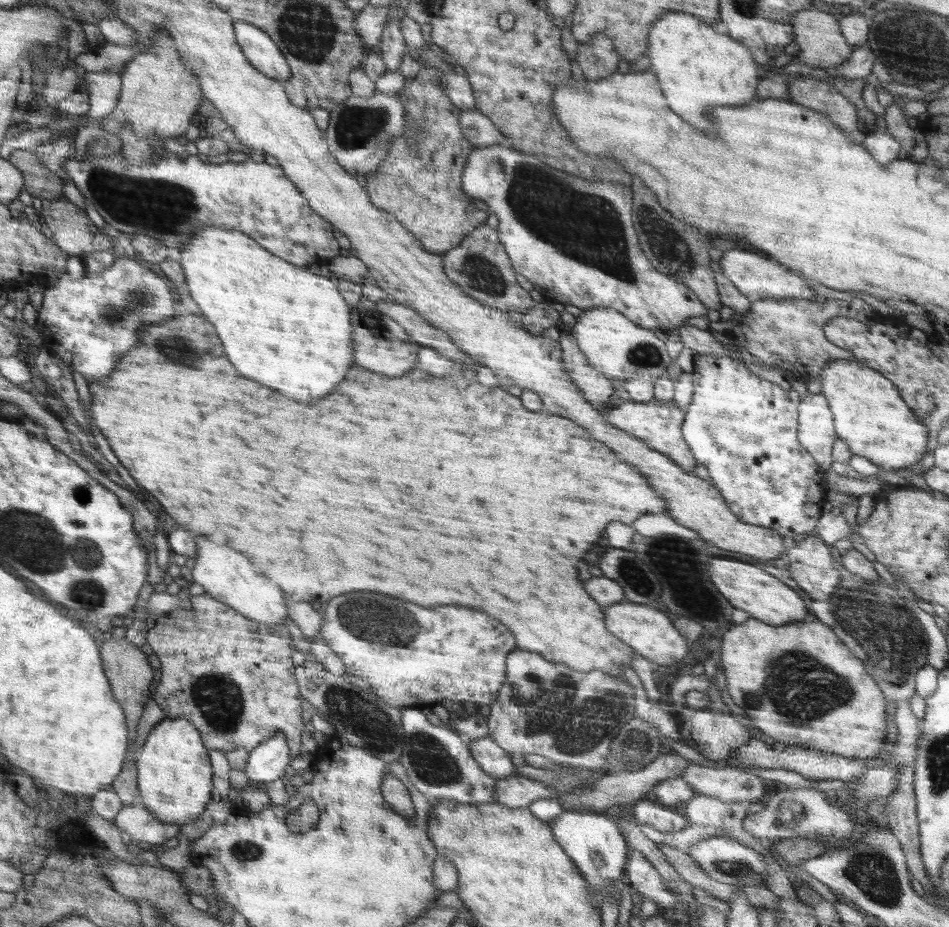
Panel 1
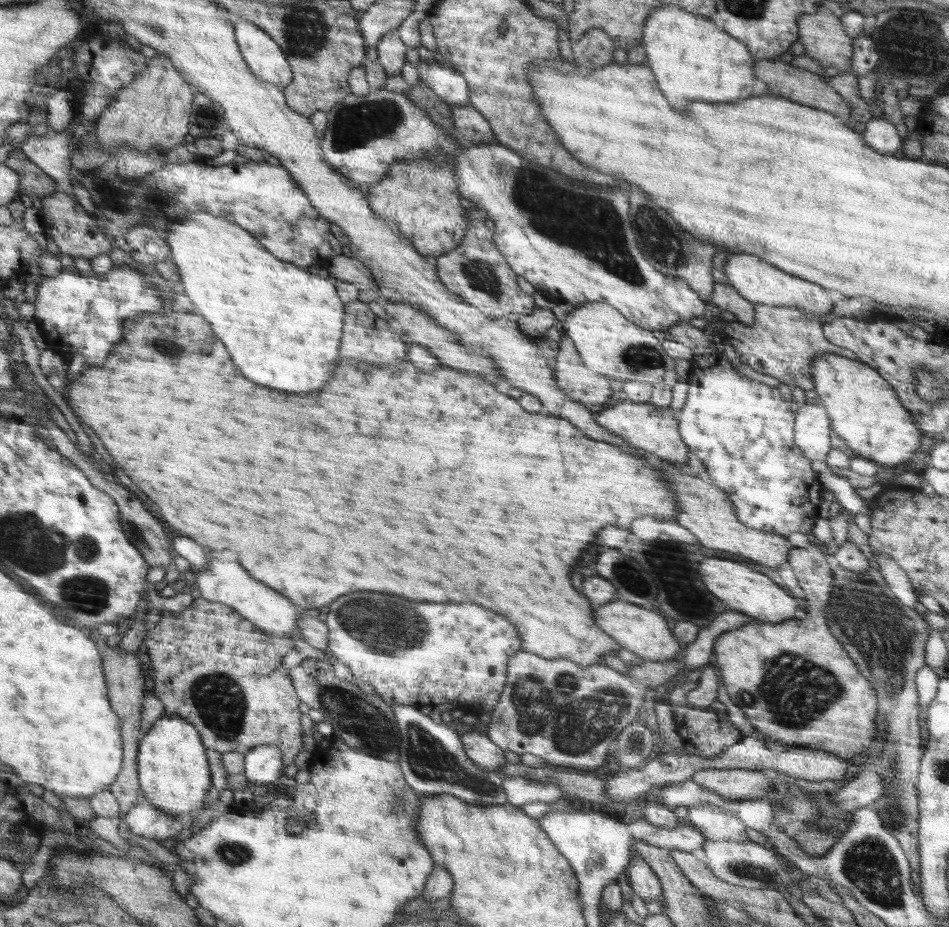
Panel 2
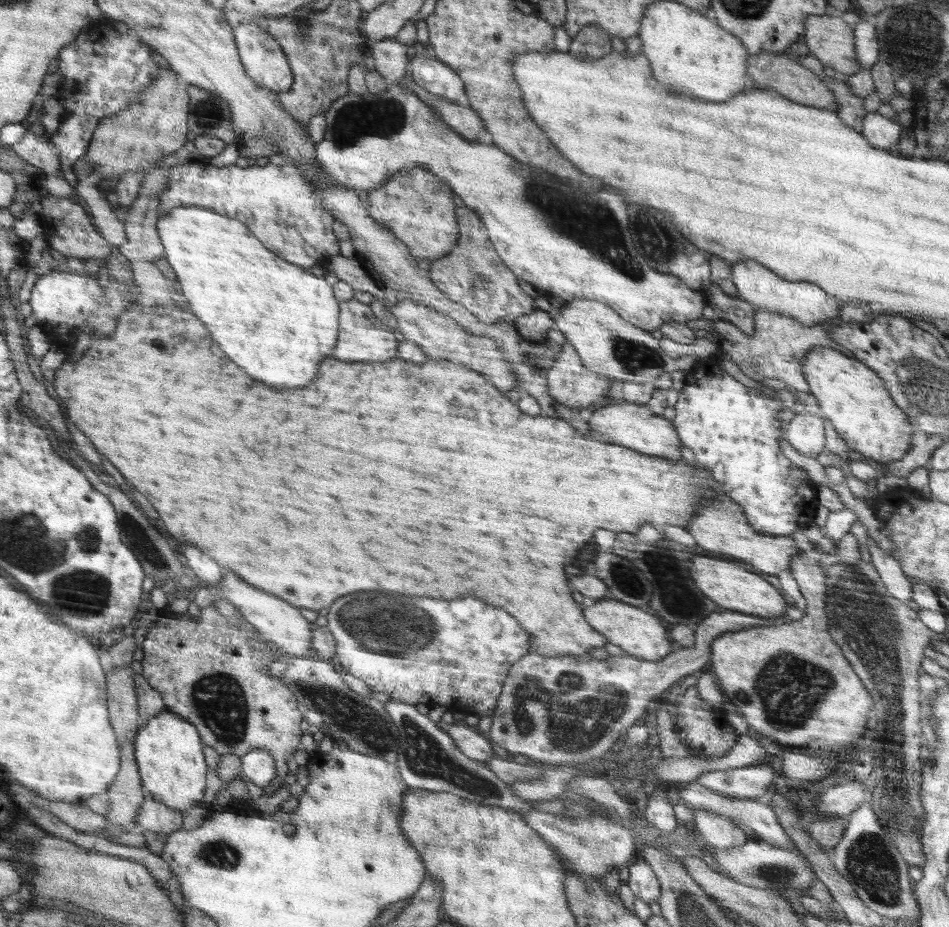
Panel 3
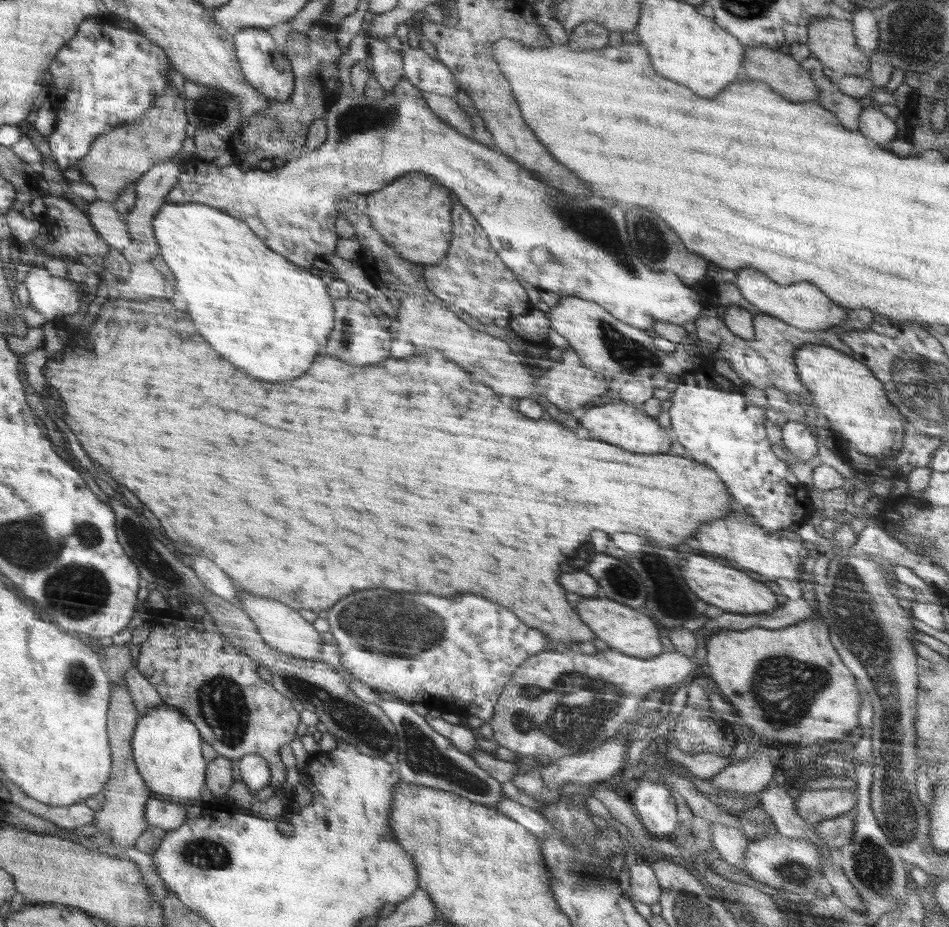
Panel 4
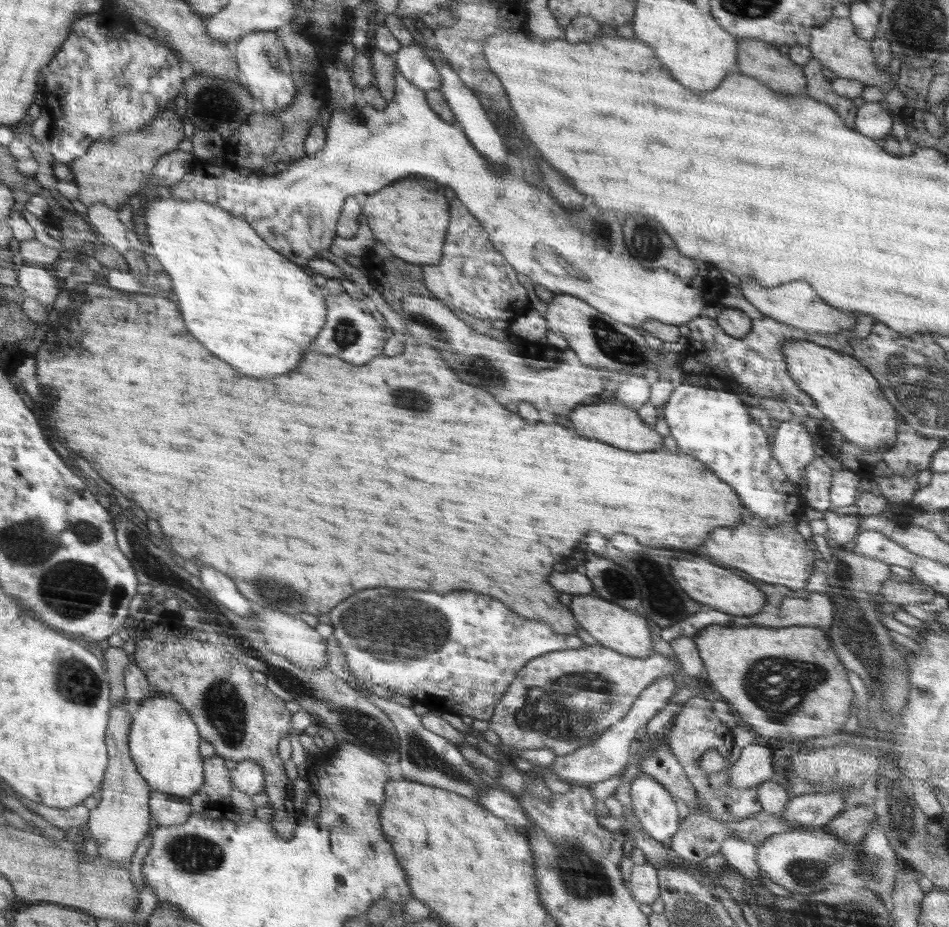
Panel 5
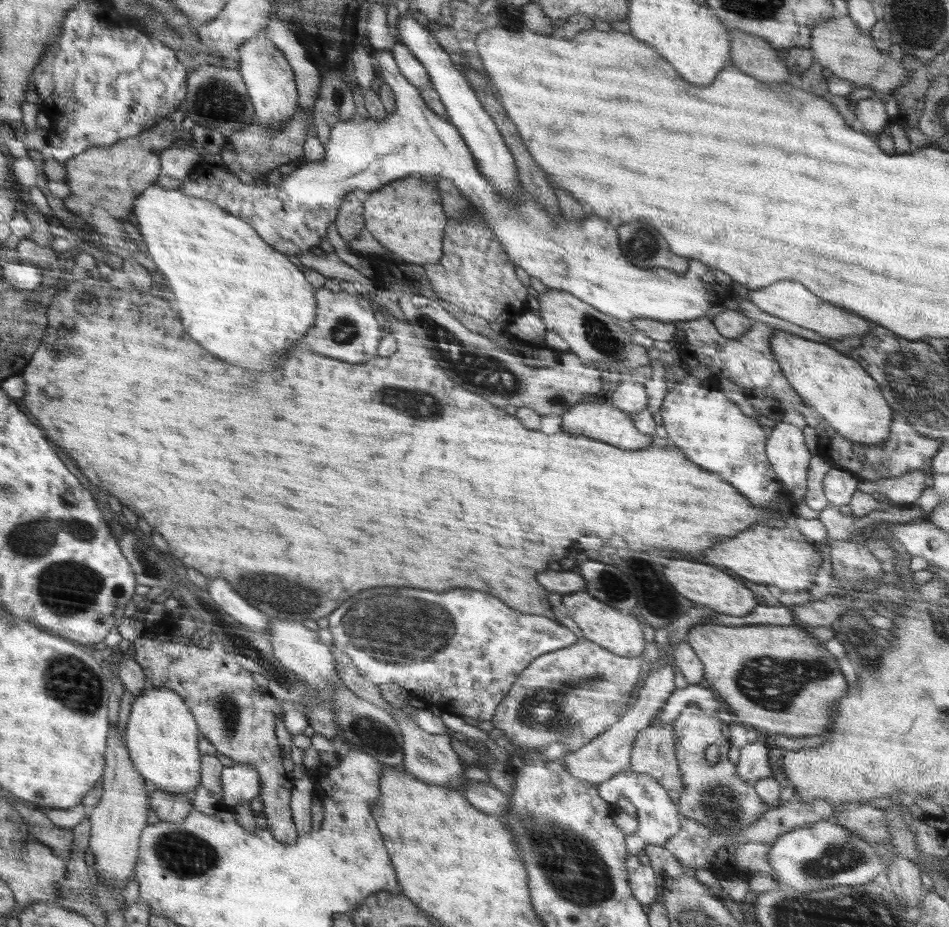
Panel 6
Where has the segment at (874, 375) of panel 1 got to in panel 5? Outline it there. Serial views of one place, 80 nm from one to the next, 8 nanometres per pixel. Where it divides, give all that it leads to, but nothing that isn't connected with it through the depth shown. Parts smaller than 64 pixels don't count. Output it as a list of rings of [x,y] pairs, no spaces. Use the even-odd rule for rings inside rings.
[[[786,340],[782,349],[791,380],[814,400],[834,430],[847,441],[872,452],[888,450],[897,441],[900,416],[884,397],[881,384],[862,364],[814,342]]]

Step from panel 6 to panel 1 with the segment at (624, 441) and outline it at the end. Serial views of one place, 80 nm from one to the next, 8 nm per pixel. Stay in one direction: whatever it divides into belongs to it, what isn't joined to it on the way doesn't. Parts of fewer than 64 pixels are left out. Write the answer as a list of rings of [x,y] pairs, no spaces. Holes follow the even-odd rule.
[[[624,401],[622,406],[614,406],[608,410],[608,421],[617,426],[620,430],[626,430],[630,434],[636,435],[644,442],[648,442],[654,450],[661,451],[662,454],[669,455],[669,458],[677,463],[684,471],[693,473],[697,466],[697,458],[693,451],[689,449],[682,433],[683,422],[686,418],[686,409],[676,406],[674,402],[633,402]]]

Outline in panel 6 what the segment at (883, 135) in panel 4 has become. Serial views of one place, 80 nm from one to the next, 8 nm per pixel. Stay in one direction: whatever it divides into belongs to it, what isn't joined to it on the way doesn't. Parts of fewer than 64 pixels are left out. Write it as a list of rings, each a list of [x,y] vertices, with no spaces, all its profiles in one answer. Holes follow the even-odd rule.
[[[880,94],[861,100],[853,107],[864,132],[870,135],[880,134],[892,121],[887,115],[885,101]]]

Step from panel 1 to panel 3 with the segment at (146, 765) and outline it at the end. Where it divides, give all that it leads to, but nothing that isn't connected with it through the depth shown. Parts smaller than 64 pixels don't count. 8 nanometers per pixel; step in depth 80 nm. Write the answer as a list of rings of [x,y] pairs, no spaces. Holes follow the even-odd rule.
[[[164,710],[142,723],[136,742],[137,766],[141,767],[141,781],[151,798],[164,806],[179,810],[196,807],[206,788],[206,763],[202,742],[196,727],[181,715]]]

